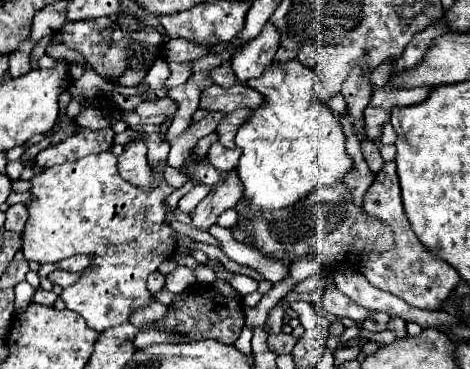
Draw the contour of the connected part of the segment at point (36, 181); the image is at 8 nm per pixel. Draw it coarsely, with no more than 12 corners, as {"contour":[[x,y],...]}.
{"contour":[[108,150],[32,176],[28,260],[94,256],[60,298],[96,332],[154,302],[176,246],[162,170]]}

